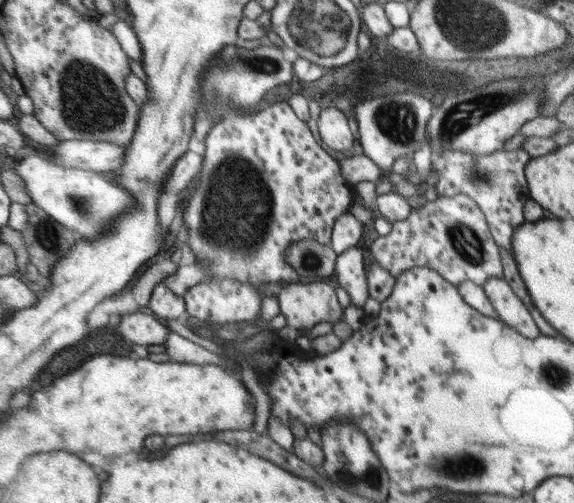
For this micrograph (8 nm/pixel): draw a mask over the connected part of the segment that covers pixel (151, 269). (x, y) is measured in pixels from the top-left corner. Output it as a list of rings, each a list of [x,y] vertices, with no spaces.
[[[170,259],[156,261],[156,263],[153,262],[152,265],[149,265],[148,269],[140,275],[140,279],[136,281],[136,285],[134,285],[131,291],[140,309],[147,309],[149,307],[148,301],[154,288],[176,270],[177,265],[170,261]]]

